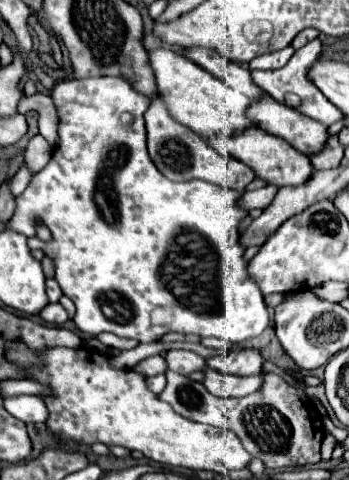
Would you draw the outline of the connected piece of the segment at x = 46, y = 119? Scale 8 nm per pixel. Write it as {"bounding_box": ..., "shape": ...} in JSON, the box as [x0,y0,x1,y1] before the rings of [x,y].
{"bounding_box":[18,92,58,147],"shape":[[[37,92],[32,96],[24,96],[18,103],[18,112],[36,109],[39,114],[39,133],[44,136],[51,147],[58,142],[58,113],[51,96]]]}

